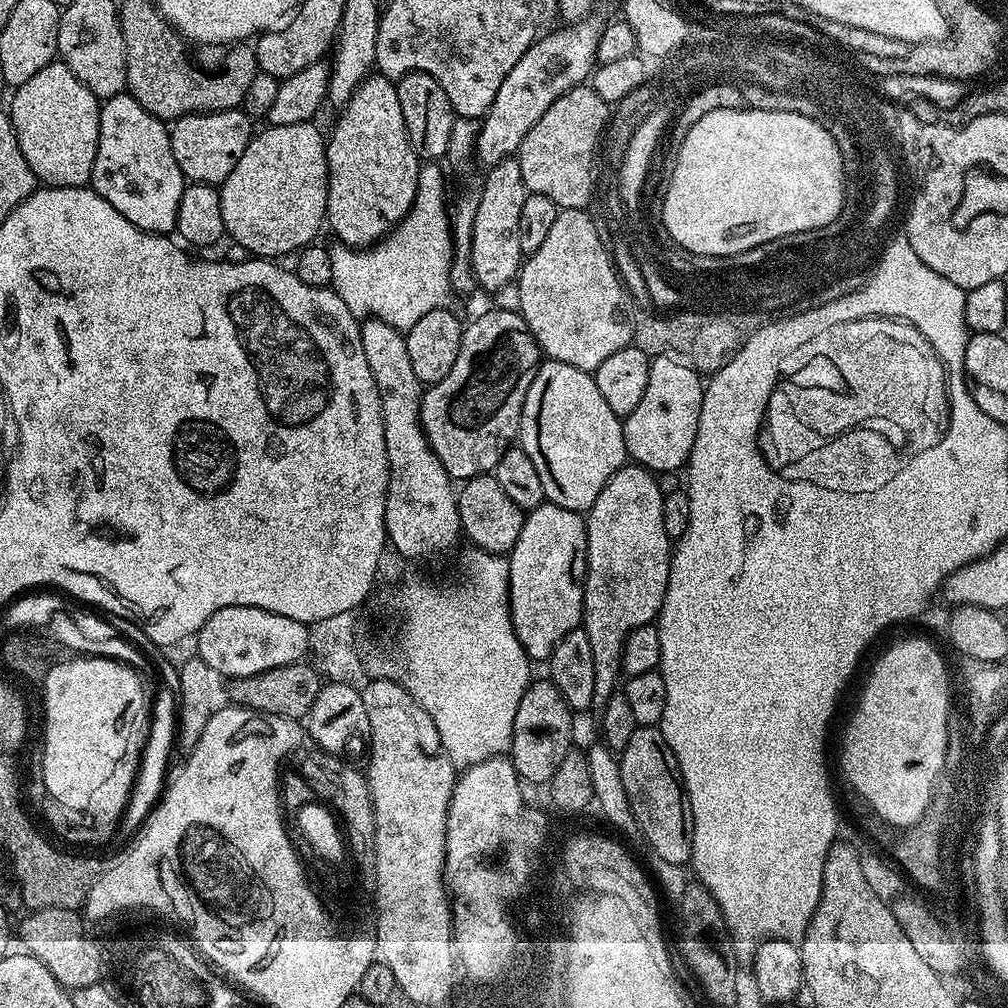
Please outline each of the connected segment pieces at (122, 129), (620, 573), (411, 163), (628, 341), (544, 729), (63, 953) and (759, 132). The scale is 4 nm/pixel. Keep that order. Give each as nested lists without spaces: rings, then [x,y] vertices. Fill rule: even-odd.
[[[127,94],[103,101],[90,186],[99,196],[106,198],[126,222],[142,231],[175,233],[178,202],[182,202],[186,181],[182,170],[178,170],[178,162],[174,162],[169,125],[147,112]]]
[[[625,466],[619,468],[616,472],[615,478],[604,487],[602,494],[598,494],[594,506],[588,509],[586,513],[586,523],[588,526],[588,571],[584,577],[584,619],[582,621],[582,627],[584,632],[590,638],[590,650],[594,653],[594,689],[588,714],[589,717],[592,716],[592,720],[596,722],[598,722],[605,713],[606,702],[611,698],[612,693],[617,691],[618,680],[616,684],[616,675],[621,675],[622,672],[622,657],[624,655],[624,642],[626,637],[629,636],[638,626],[651,624],[657,619],[657,617],[659,617],[660,607],[664,601],[664,591],[668,585],[673,545],[670,543],[667,532],[663,528],[663,502],[666,492],[665,489],[660,489],[660,484],[656,480],[659,479],[657,479],[657,477],[646,468],[641,468],[639,466]]]
[[[370,74],[361,84],[354,90],[354,94],[348,100],[347,104],[339,109],[340,117],[336,120],[336,125],[332,128],[332,133],[326,136],[326,151],[328,154],[328,214],[326,217],[327,227],[332,227],[332,232],[337,236],[341,245],[349,248],[367,248],[381,240],[399,224],[400,220],[412,208],[412,202],[416,197],[418,188],[418,178],[422,161],[420,157],[414,154],[414,150],[410,146],[410,138],[406,134],[406,118],[402,118],[402,105],[398,103],[398,90],[395,83],[386,76],[379,74]]]
[[[566,208],[557,211],[554,218],[554,226],[542,241],[542,246],[538,246],[538,250],[531,253],[523,261],[518,273],[518,287],[521,296],[519,313],[528,323],[528,328],[532,332],[532,337],[536,339],[536,344],[539,346],[541,353],[547,359],[566,362],[566,366],[574,366],[583,372],[595,373],[596,368],[602,366],[602,362],[606,362],[606,358],[610,358],[610,354],[618,354],[618,350],[622,350],[632,344],[632,324],[628,322],[624,324],[624,316],[620,313],[620,303],[624,300],[624,288],[620,285],[619,278],[616,277],[616,268],[612,265],[611,258],[608,257],[608,248],[604,245],[604,240],[600,237],[600,232],[596,229],[596,224],[592,221],[590,213],[591,211],[583,208]]]
[[[533,679],[528,689],[522,694],[522,702],[518,702],[518,710],[514,714],[514,734],[512,735],[512,751],[510,759],[521,781],[532,784],[547,785],[554,778],[554,770],[562,758],[573,747],[572,719],[574,713],[569,708],[562,694],[552,685],[551,679]]]
[[[38,908],[29,911],[27,915],[28,917],[20,924],[20,936],[25,944],[23,947],[28,955],[38,958],[38,962],[42,962],[46,970],[54,974],[54,978],[64,989],[75,990],[82,986],[101,983],[100,975],[104,972],[104,956],[100,953],[99,942],[94,937],[88,936],[87,930],[84,929],[85,921],[79,911],[70,908]]]
[[[752,106],[706,114],[706,118],[690,126],[690,134],[686,134],[678,150],[673,176],[663,199],[664,224],[674,244],[694,255],[736,255],[784,235],[824,227],[834,222],[842,210],[843,162],[830,133],[819,122],[791,110],[748,107]]]

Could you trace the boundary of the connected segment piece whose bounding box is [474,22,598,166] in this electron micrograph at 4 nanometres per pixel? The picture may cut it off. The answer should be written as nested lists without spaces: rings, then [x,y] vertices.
[[[581,22],[571,26],[560,26],[564,28],[550,33],[549,36],[541,35],[536,43],[528,47],[526,54],[522,54],[522,58],[518,58],[518,66],[514,66],[514,70],[510,70],[510,74],[506,74],[502,86],[498,86],[498,94],[494,94],[494,102],[479,125],[474,149],[475,159],[480,159],[484,166],[491,166],[515,157],[519,153],[522,138],[526,138],[530,126],[534,126],[534,122],[538,122],[538,118],[542,118],[542,114],[546,114],[546,110],[550,110],[550,106],[555,100],[562,98],[562,94],[566,94],[572,88],[581,87],[591,77],[594,65],[597,63],[598,32],[590,25],[591,23]]]

